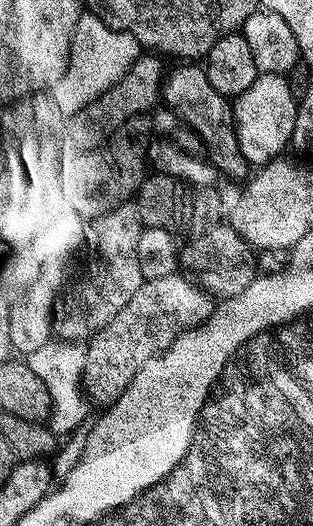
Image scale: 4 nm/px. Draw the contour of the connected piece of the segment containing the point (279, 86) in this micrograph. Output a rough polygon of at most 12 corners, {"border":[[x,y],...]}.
{"border":[[264,72],[234,101],[248,165],[288,151],[297,96]]}

